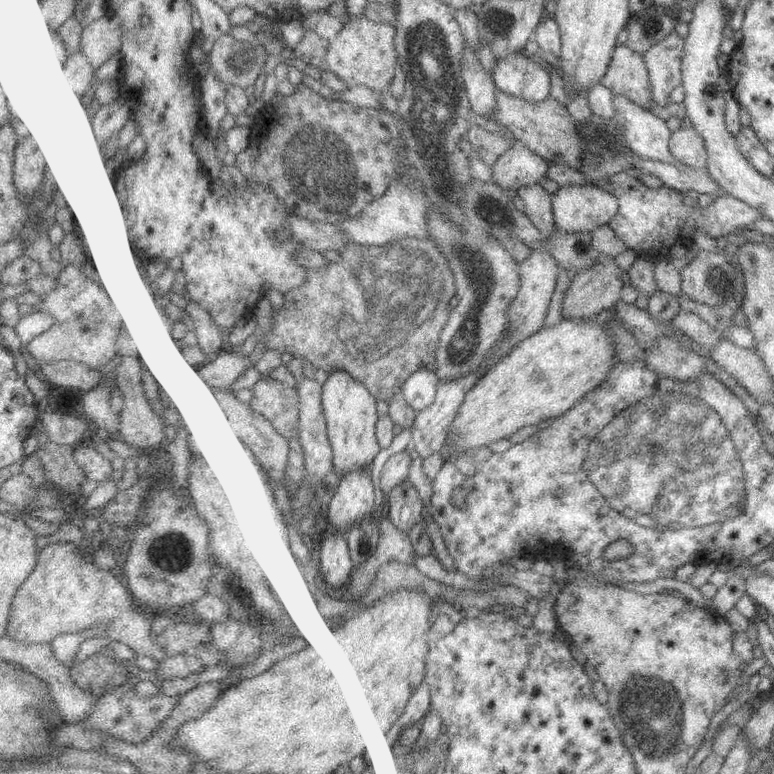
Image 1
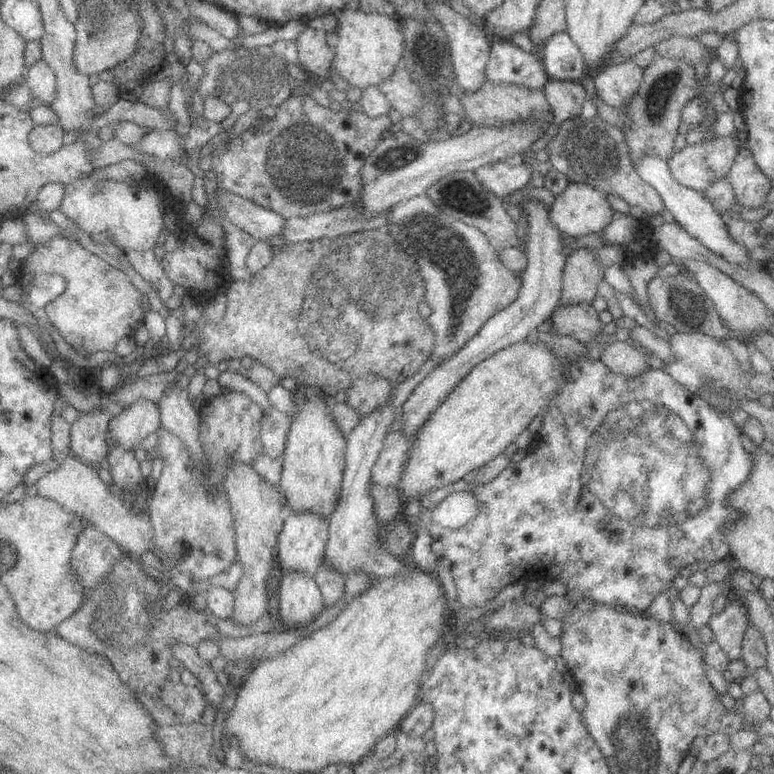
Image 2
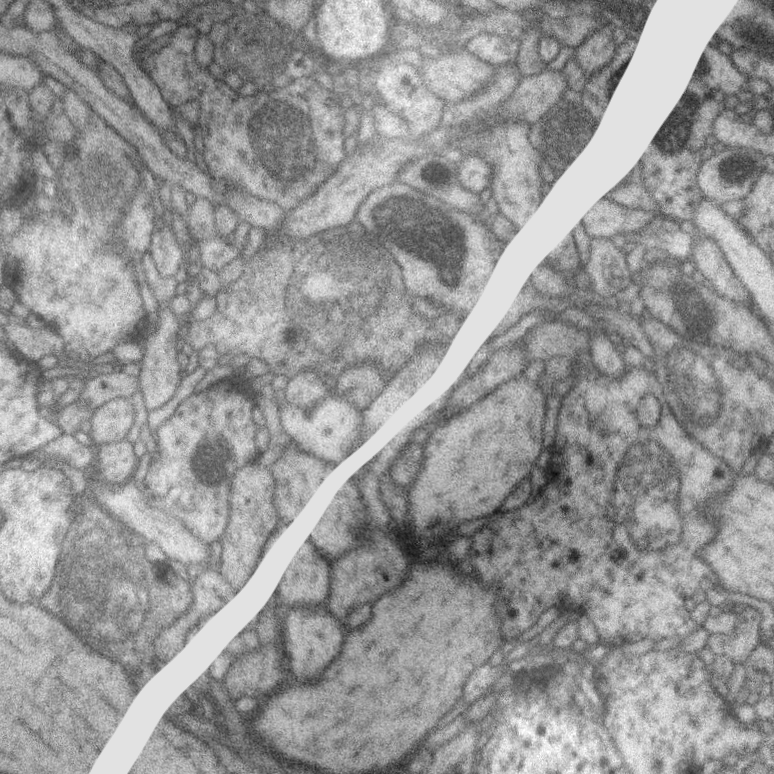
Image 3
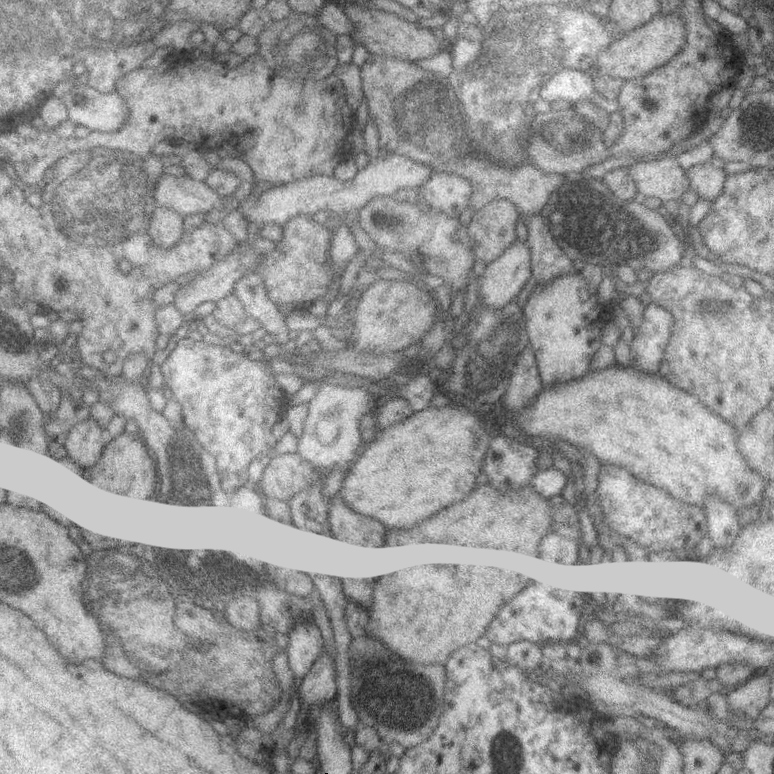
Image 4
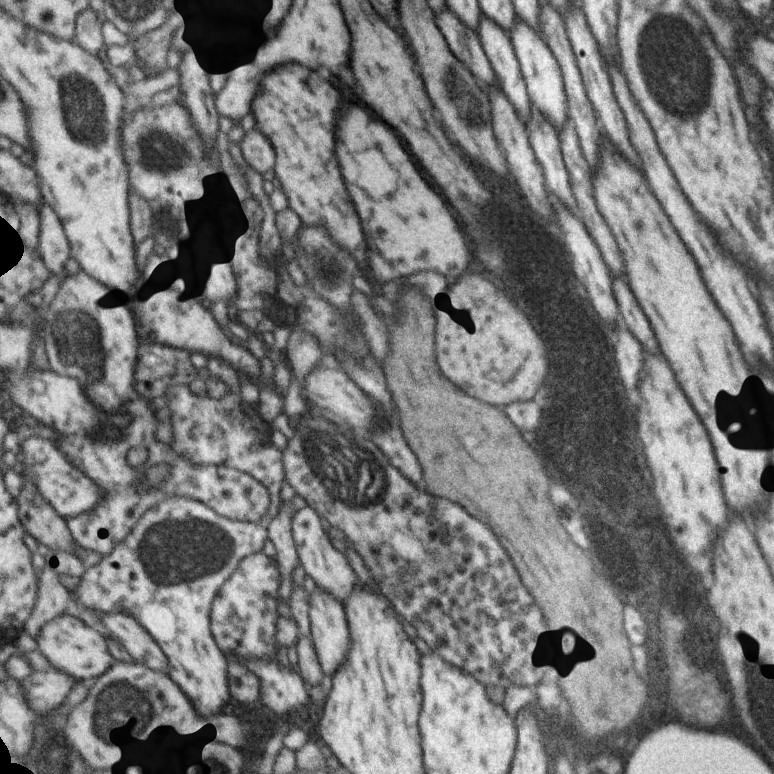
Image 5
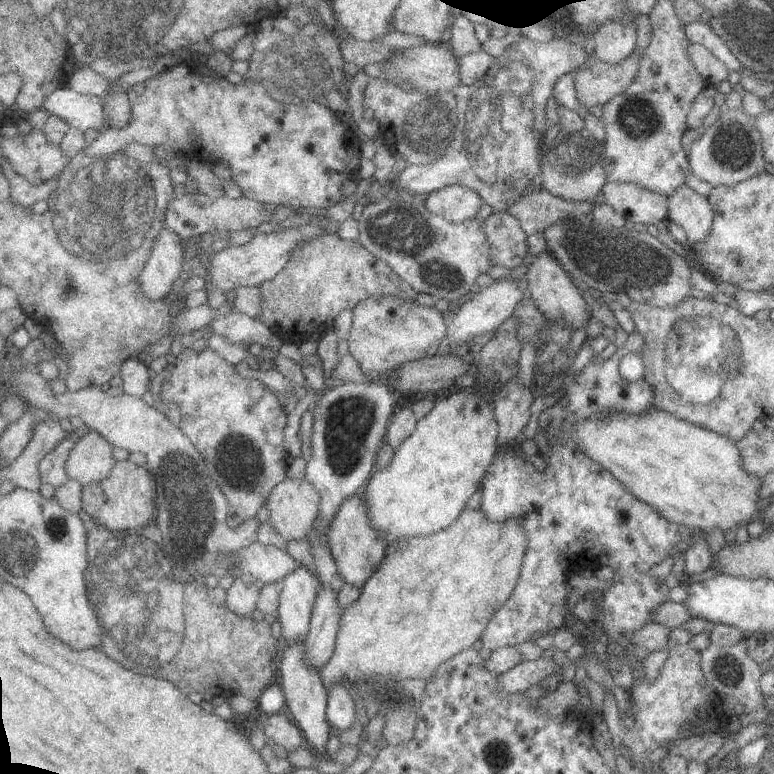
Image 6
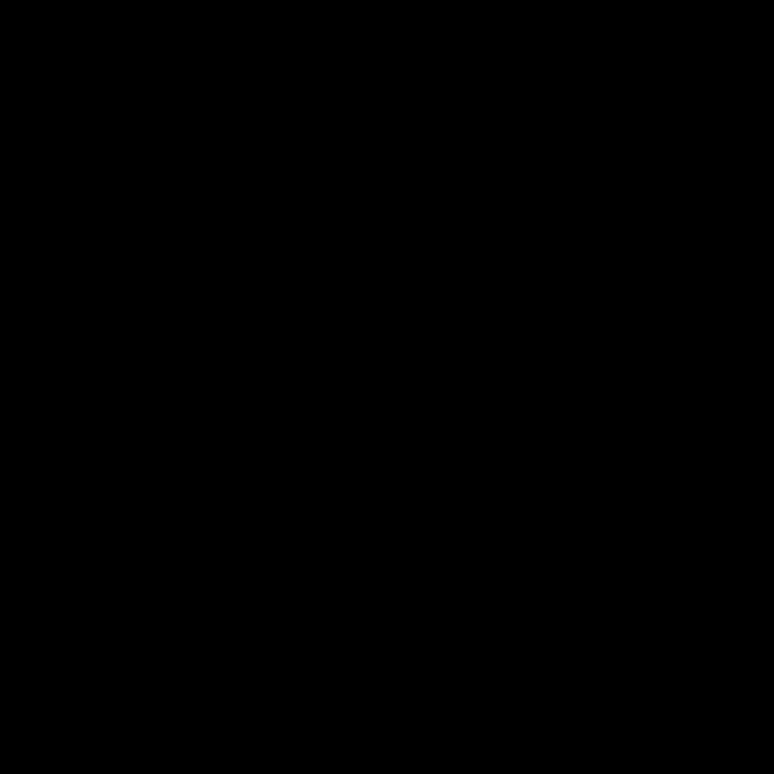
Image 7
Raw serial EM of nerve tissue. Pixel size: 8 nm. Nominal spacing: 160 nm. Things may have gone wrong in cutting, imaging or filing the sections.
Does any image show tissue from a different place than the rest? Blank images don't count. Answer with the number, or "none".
5

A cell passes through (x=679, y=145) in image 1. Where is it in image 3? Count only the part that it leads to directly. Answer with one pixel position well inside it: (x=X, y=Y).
(x=727, y=177)

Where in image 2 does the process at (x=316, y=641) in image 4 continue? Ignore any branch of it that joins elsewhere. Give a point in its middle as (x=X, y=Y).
(x=303, y=539)

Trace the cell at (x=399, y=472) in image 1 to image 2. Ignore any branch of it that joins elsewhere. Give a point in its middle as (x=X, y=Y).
(x=387, y=471)

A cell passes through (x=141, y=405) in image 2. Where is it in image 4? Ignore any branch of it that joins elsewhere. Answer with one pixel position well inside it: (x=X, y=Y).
(x=87, y=443)

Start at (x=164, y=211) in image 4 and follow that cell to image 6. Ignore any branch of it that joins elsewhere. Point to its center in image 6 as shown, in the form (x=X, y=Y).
(x=167, y=261)

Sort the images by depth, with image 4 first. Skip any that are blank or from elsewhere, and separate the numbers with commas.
4, 6, 3, 2, 1

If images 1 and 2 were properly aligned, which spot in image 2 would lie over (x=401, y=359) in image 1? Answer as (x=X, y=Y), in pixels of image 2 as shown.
(x=374, y=358)

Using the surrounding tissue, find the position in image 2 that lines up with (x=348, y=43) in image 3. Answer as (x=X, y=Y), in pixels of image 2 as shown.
(x=362, y=60)

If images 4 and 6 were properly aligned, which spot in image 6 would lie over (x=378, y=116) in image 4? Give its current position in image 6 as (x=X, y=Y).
(x=381, y=138)

